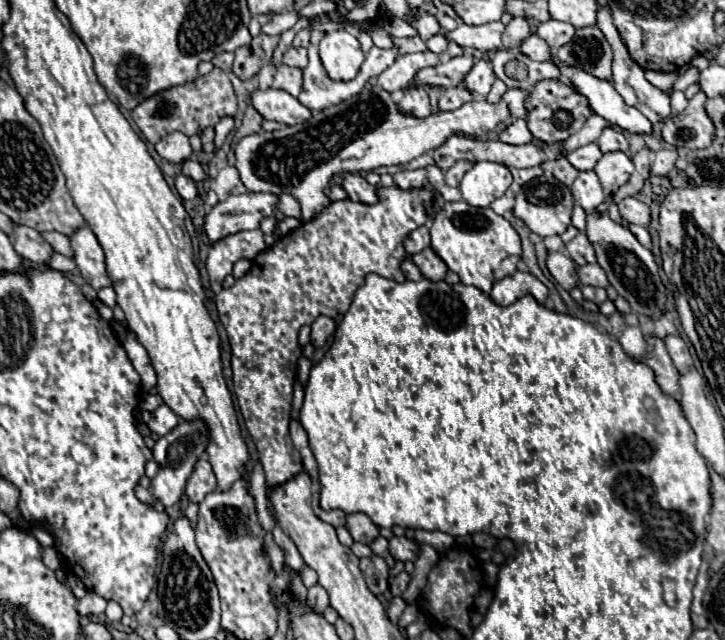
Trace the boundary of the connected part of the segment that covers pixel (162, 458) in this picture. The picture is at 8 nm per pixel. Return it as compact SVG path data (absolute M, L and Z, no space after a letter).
M181 420L167 436L159 438L153 446L153 456L155 462L159 464L159 472L155 478L151 478L149 484L149 492L153 496L153 504L155 508L171 508L173 504L179 502L185 482L189 478L189 474L193 472L193 466L197 462L197 458L205 452L207 448L207 426L203 422L185 422Z

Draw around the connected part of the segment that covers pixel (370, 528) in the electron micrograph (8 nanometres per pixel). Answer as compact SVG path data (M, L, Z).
M347 514L345 526L355 542L371 544L379 536L379 528L365 514Z

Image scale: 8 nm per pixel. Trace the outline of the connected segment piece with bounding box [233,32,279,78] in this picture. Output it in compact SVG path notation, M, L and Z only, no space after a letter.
M259 34L251 40L249 46L237 48L235 50L235 62L233 62L233 72L239 78L251 78L255 76L265 62L269 62L269 58L273 56L273 50L279 42L279 36L267 36L267 34Z

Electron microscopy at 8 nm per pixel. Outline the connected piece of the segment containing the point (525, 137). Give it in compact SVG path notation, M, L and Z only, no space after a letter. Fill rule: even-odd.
M515 120L511 126L507 126L499 140L503 140L505 144L515 144L515 146L523 146L523 144L529 144L533 140L531 132L527 130L527 122L525 120Z

